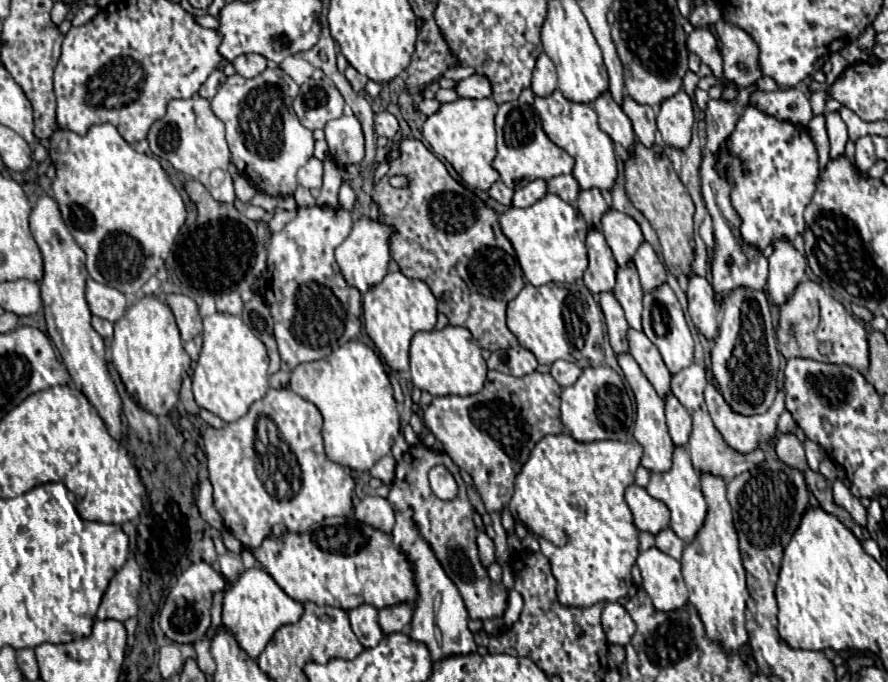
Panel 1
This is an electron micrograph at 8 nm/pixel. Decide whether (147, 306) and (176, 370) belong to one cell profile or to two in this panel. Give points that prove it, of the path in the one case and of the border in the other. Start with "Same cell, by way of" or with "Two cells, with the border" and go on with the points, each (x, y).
Same cell, by way of (167, 339), (176, 346)

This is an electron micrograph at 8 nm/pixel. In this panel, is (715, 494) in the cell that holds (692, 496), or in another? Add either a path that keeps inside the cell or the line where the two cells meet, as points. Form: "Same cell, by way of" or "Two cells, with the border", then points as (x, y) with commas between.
Two cells, with the border (685, 544), (690, 543), (694, 539), (700, 527), (704, 524), (704, 519), (706, 519), (707, 503), (702, 493), (698, 472)

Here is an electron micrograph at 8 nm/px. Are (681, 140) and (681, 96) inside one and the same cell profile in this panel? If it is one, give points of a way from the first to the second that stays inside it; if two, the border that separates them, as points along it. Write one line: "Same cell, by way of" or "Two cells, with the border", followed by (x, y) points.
Same cell, by way of (685, 125), (686, 105)

